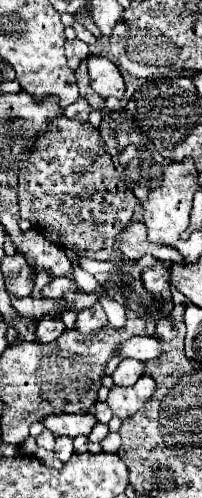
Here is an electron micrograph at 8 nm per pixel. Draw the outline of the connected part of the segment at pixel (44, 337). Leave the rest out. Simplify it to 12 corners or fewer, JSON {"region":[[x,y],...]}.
{"region":[[44,318],[36,326],[38,344],[54,342],[64,332],[62,320]]}

